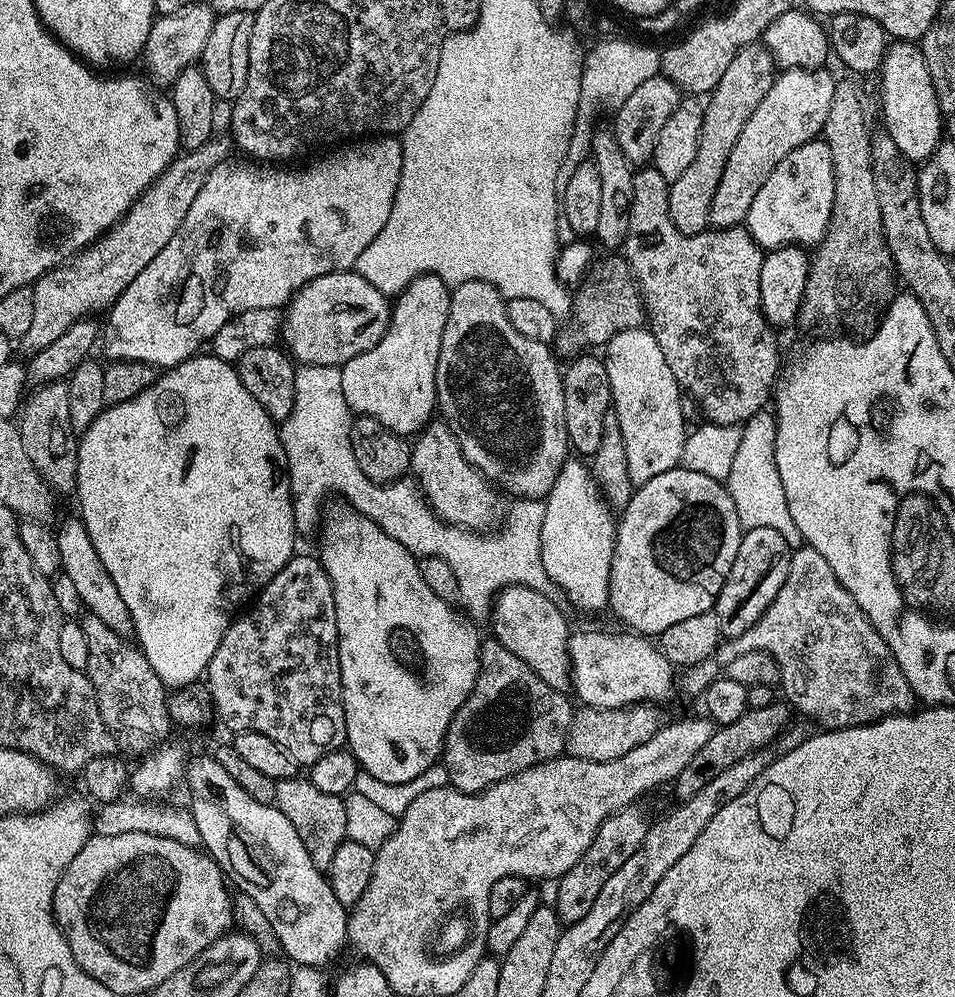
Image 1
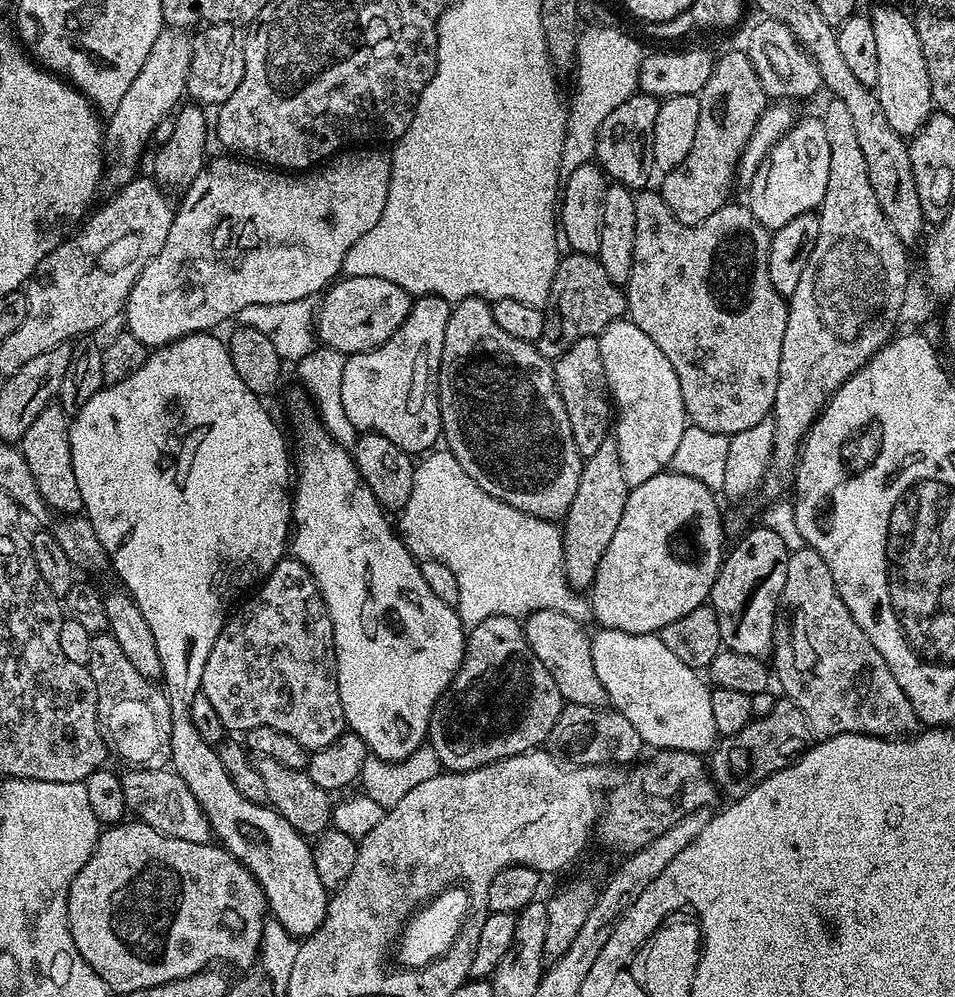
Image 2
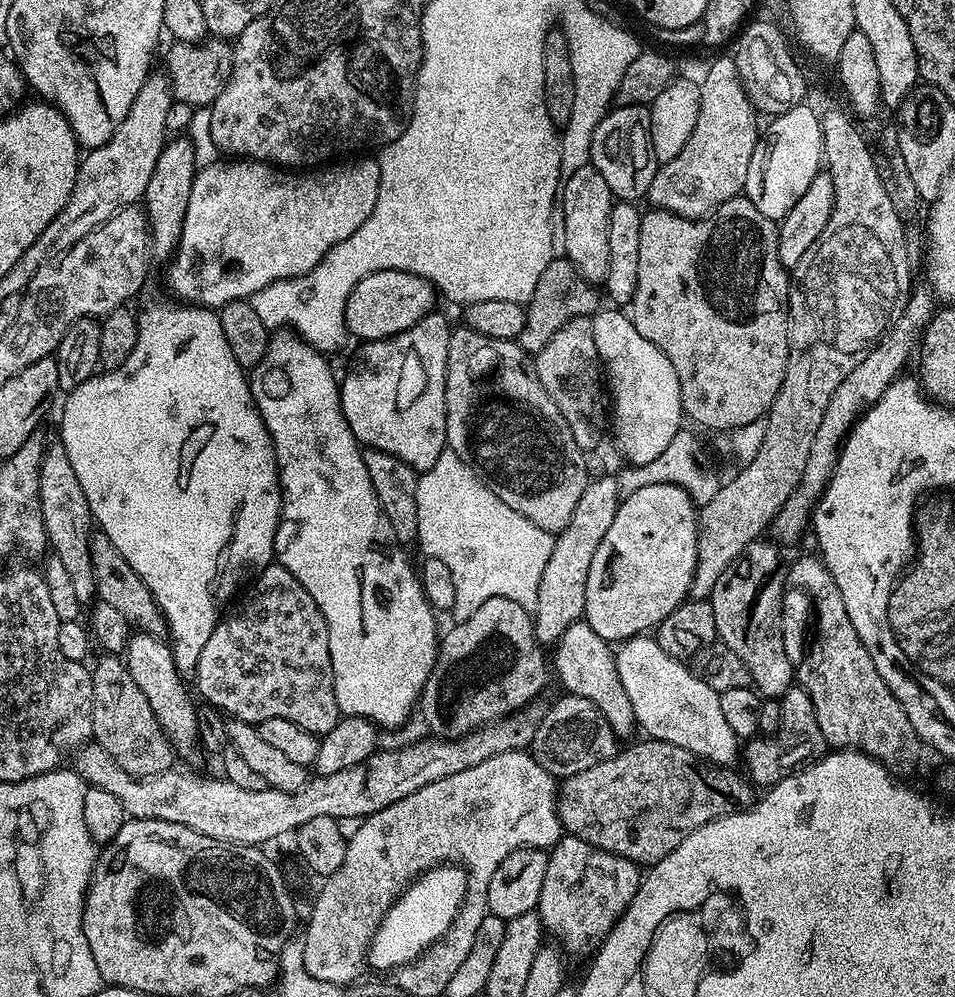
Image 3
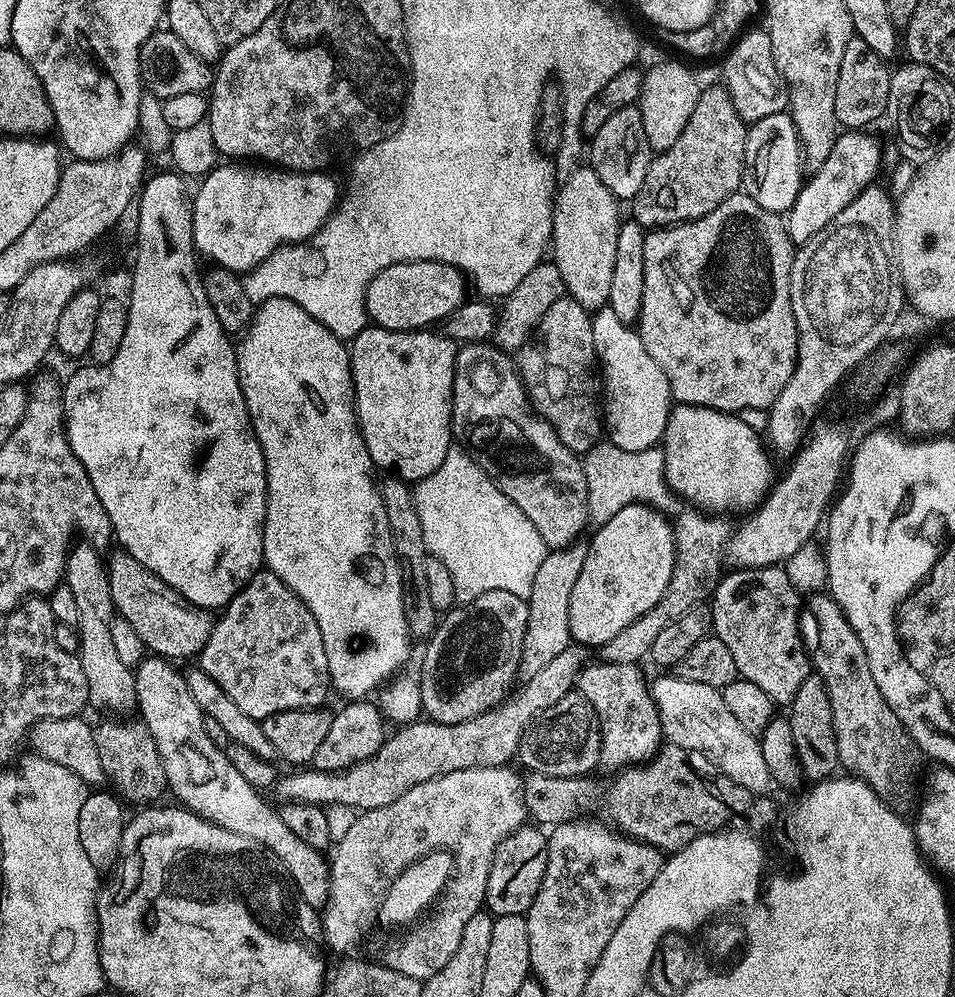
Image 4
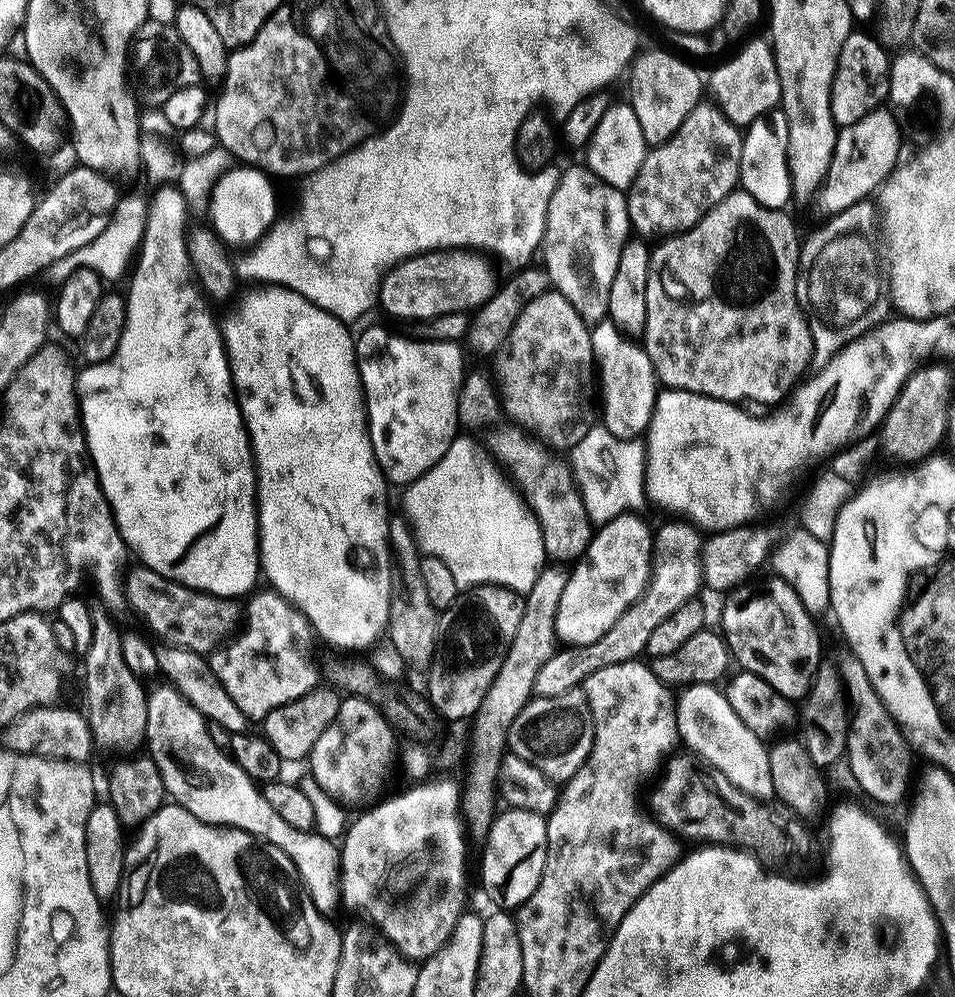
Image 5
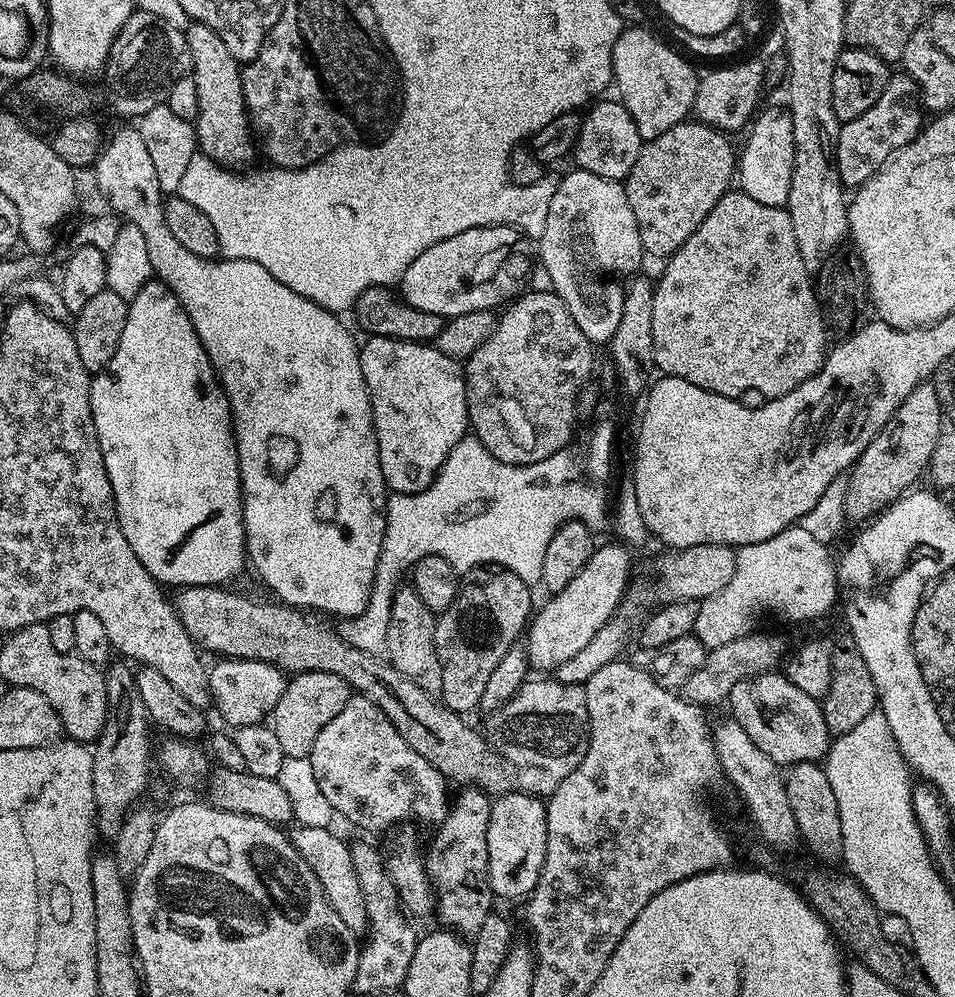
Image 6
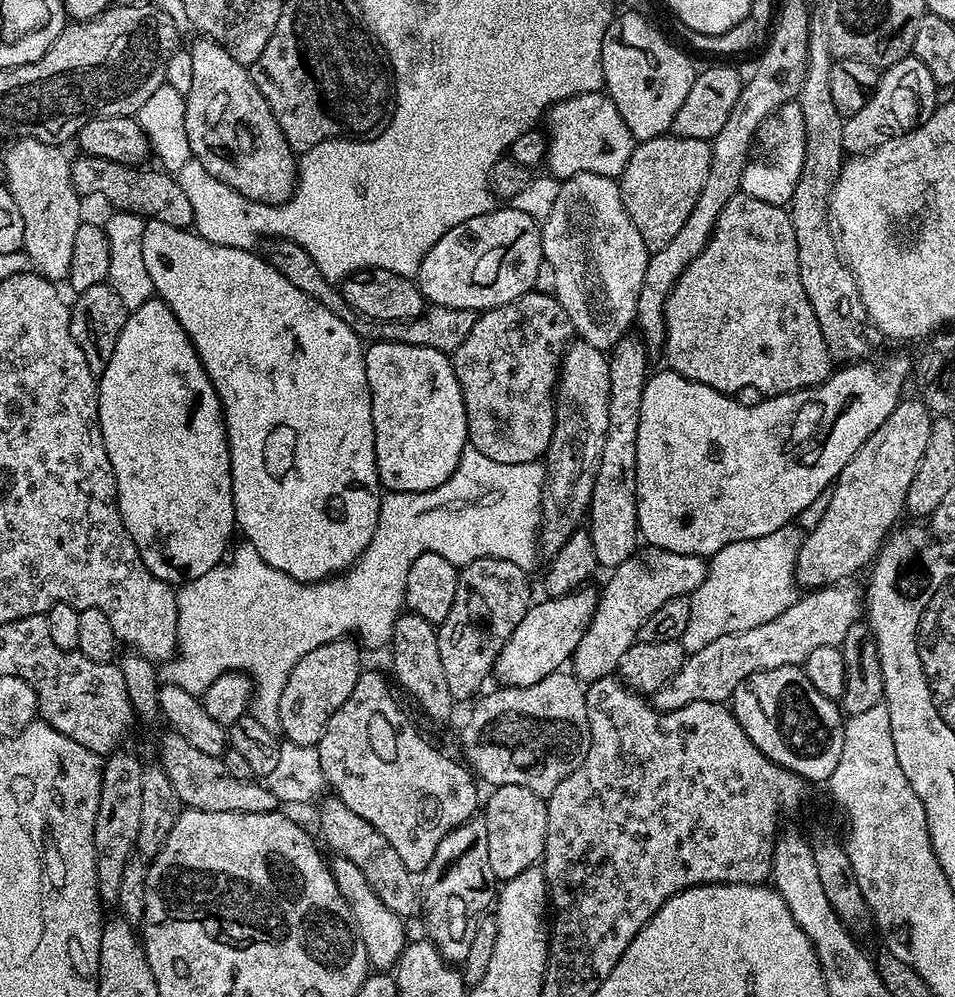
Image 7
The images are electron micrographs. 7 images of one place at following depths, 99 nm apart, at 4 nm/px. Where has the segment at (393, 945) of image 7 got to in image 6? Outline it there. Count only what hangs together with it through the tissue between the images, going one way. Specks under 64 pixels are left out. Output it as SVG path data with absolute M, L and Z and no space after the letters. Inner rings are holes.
M296 826L291 829L290 839L298 854L306 858L310 870L318 878L330 906L338 910L338 918L350 926L350 930L358 938L363 937L368 930L368 915L366 914L366 902L362 898L362 886L358 886L358 874L354 870L352 850L349 841L335 836L331 827L315 828L314 826Z

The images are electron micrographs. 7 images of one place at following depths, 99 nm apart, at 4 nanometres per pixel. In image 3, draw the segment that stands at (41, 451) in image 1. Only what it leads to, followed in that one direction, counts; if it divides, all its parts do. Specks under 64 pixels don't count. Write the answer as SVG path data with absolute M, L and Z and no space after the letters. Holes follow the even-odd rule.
M53 442L52 445L49 443L45 447L44 457L40 460L38 494L48 543L51 551L56 551L56 556L60 559L59 567L66 574L70 574L70 582L74 582L75 603L80 606L91 605L97 599L88 553L88 539L93 534L94 521L90 506L86 502L86 494L82 494L82 486L78 486L78 474L74 474L74 466L70 466L70 458L63 444L59 442Z

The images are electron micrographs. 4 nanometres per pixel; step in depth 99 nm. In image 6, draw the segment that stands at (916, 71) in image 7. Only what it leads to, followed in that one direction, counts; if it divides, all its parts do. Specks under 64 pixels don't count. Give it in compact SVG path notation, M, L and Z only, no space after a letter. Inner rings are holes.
M890 86L881 94L878 102L870 106L870 110L866 110L866 114L839 125L834 149L834 167L845 189L855 190L865 184L915 138L922 127L921 109L916 108L907 108L903 98L896 96L895 87Z

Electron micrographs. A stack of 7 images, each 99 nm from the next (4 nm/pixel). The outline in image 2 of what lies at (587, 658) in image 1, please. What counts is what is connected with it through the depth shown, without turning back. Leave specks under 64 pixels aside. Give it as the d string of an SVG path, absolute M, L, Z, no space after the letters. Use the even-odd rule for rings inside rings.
M600 628L597 633L591 637L594 674L602 682L607 703L638 730L641 741L652 750L711 753L718 733L710 706L712 688L705 677L676 657L659 635L630 634L613 628Z

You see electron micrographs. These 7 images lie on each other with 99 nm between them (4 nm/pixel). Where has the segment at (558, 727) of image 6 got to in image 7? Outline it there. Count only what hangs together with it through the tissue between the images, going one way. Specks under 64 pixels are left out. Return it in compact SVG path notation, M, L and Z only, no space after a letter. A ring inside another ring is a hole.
M561 670L542 678L542 682L534 682L534 686L522 686L521 688L500 686L497 689L497 692L492 692L489 696L481 695L471 705L473 706L472 713L469 714L468 721L465 722L464 729L460 732L460 748L465 756L463 759L471 771L481 781L484 779L488 786L502 784L526 786L526 790L539 796L545 798L552 796L560 783L571 772L578 770L578 766L588 753L590 722L586 718L585 685L577 680L571 671ZM512 760L516 760L520 768L508 768ZM548 760L560 761L557 762L556 768L544 768Z

